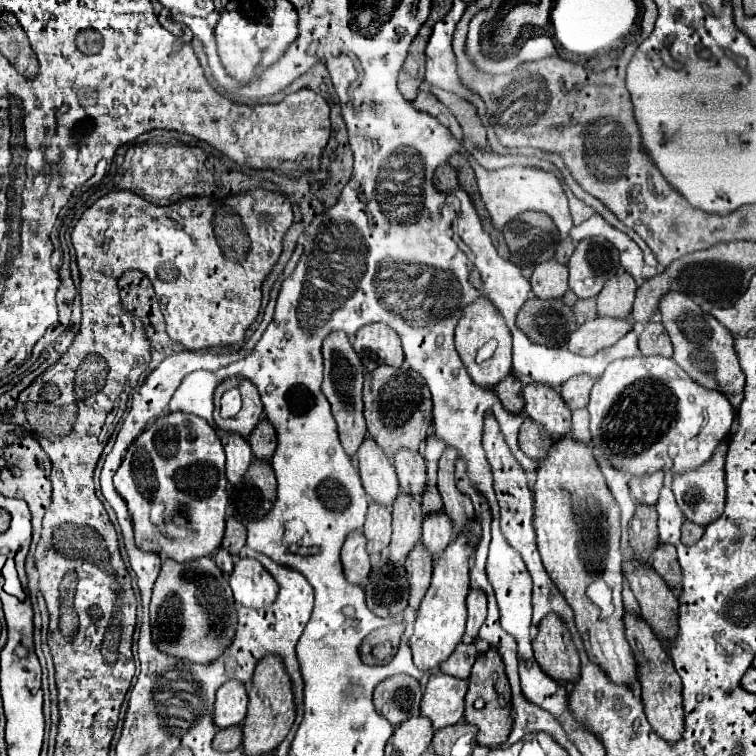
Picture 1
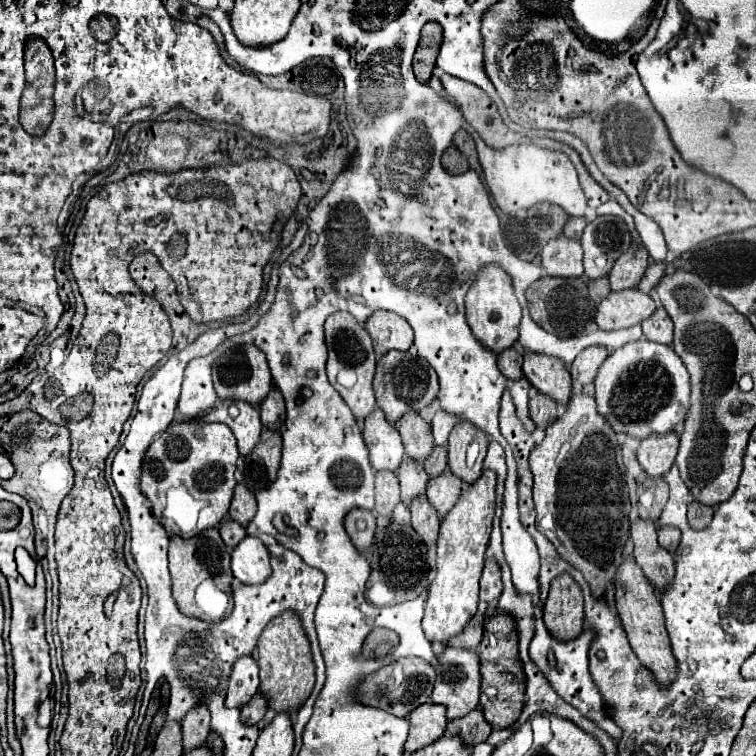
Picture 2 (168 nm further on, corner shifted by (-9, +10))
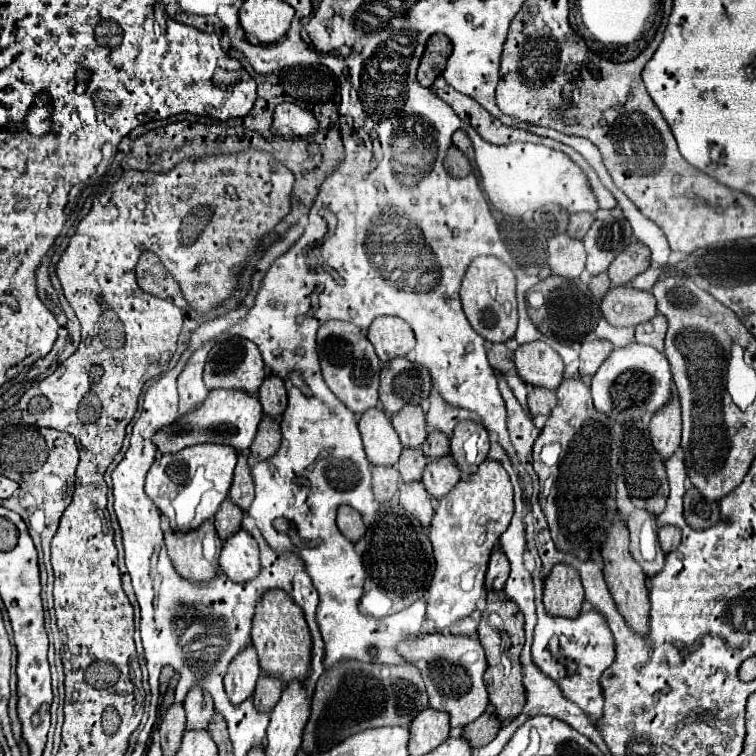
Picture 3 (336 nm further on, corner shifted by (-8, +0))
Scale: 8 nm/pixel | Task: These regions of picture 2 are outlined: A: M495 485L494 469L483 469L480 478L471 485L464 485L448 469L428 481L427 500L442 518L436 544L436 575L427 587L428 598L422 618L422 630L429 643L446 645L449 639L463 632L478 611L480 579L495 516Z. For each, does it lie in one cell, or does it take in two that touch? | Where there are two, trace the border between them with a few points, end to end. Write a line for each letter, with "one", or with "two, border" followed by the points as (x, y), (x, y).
A: two, border (464, 485), (459, 497), (442, 518)

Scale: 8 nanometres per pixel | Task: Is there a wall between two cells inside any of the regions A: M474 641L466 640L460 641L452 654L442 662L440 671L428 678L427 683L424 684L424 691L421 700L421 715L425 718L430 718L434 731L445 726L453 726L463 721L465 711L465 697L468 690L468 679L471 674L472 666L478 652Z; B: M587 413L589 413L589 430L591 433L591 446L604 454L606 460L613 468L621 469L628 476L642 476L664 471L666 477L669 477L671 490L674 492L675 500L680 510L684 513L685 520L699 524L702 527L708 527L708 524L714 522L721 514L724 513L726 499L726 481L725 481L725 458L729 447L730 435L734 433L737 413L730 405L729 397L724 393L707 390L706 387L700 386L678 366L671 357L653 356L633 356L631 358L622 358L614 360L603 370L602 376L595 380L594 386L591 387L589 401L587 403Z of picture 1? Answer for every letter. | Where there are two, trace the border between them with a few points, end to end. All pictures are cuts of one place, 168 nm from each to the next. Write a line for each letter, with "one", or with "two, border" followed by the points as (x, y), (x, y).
A: two, border (440, 671), (454, 675), (467, 679)
B: two, border (729, 438), (725, 437), (714, 448), (708, 459), (694, 469), (672, 474), (669, 477)

